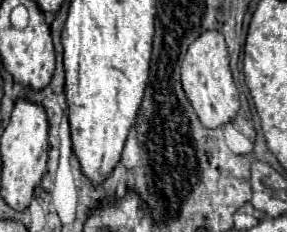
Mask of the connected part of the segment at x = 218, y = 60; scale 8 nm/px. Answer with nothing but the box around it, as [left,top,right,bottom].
[181,31,239,129]

